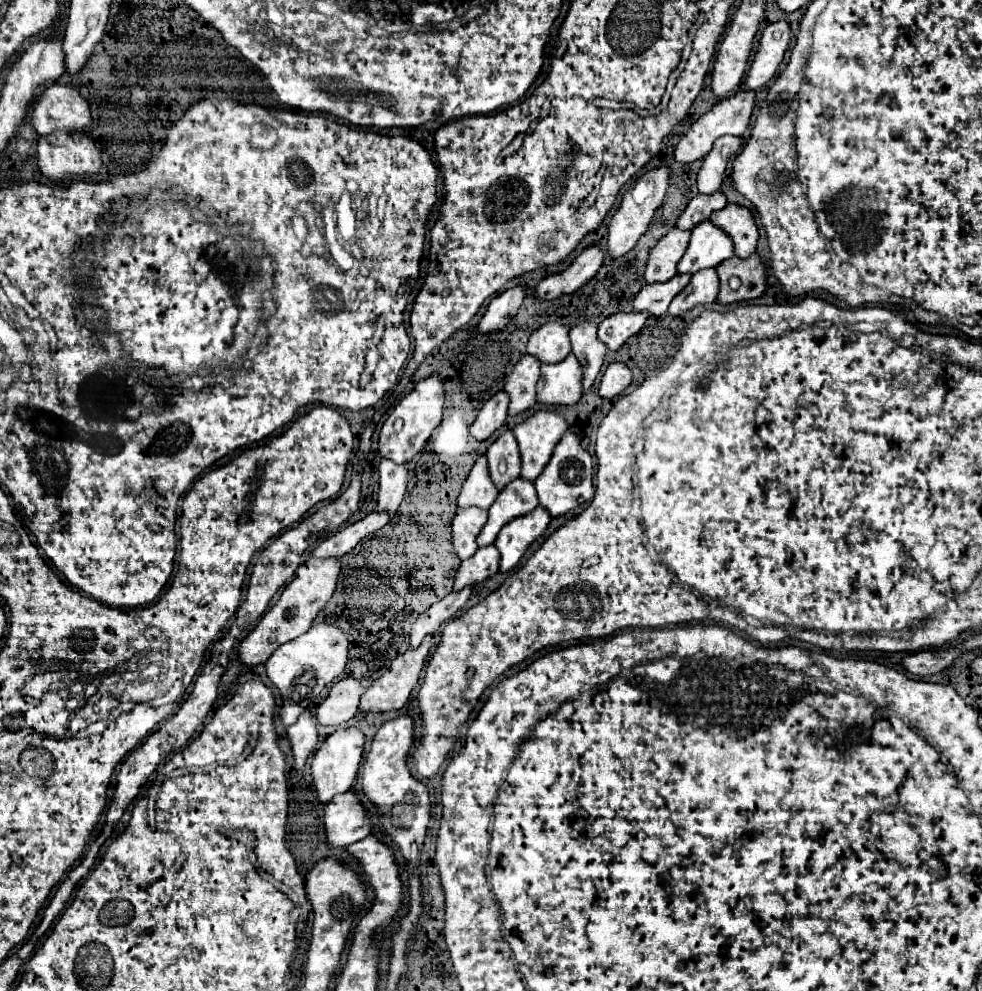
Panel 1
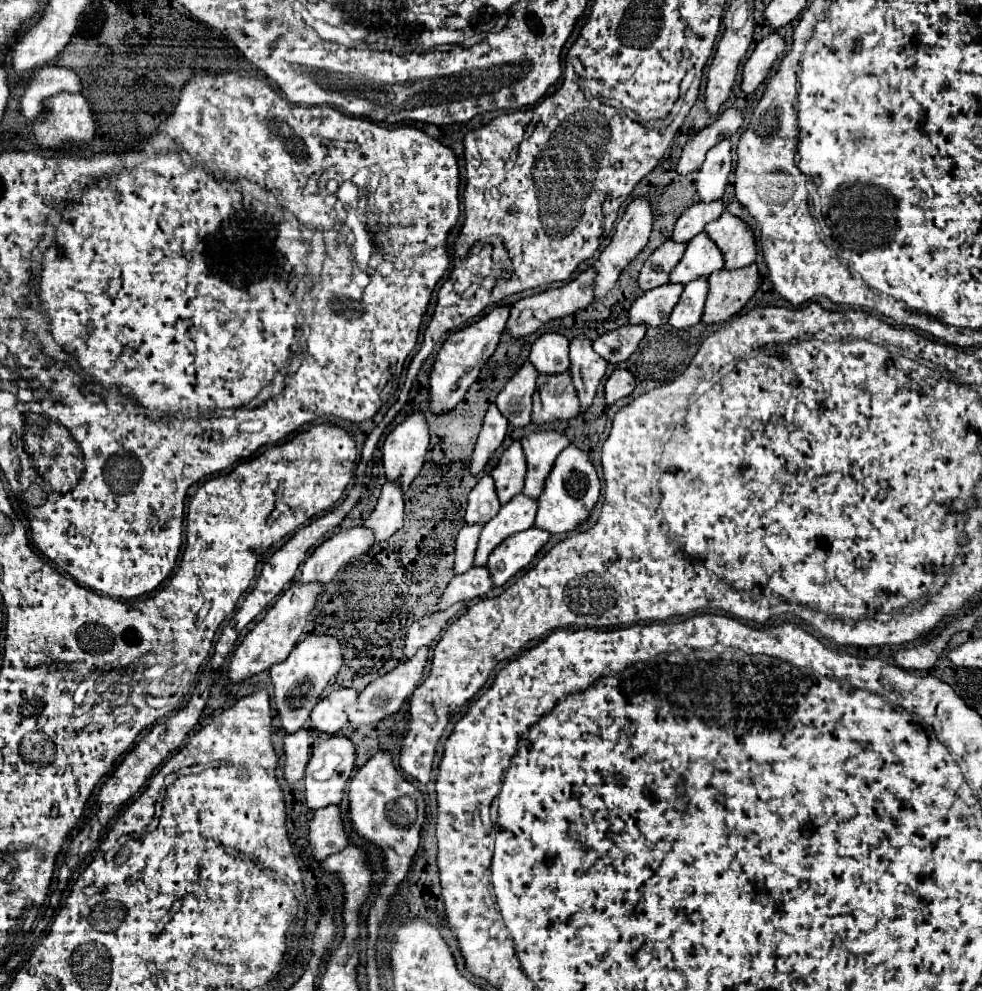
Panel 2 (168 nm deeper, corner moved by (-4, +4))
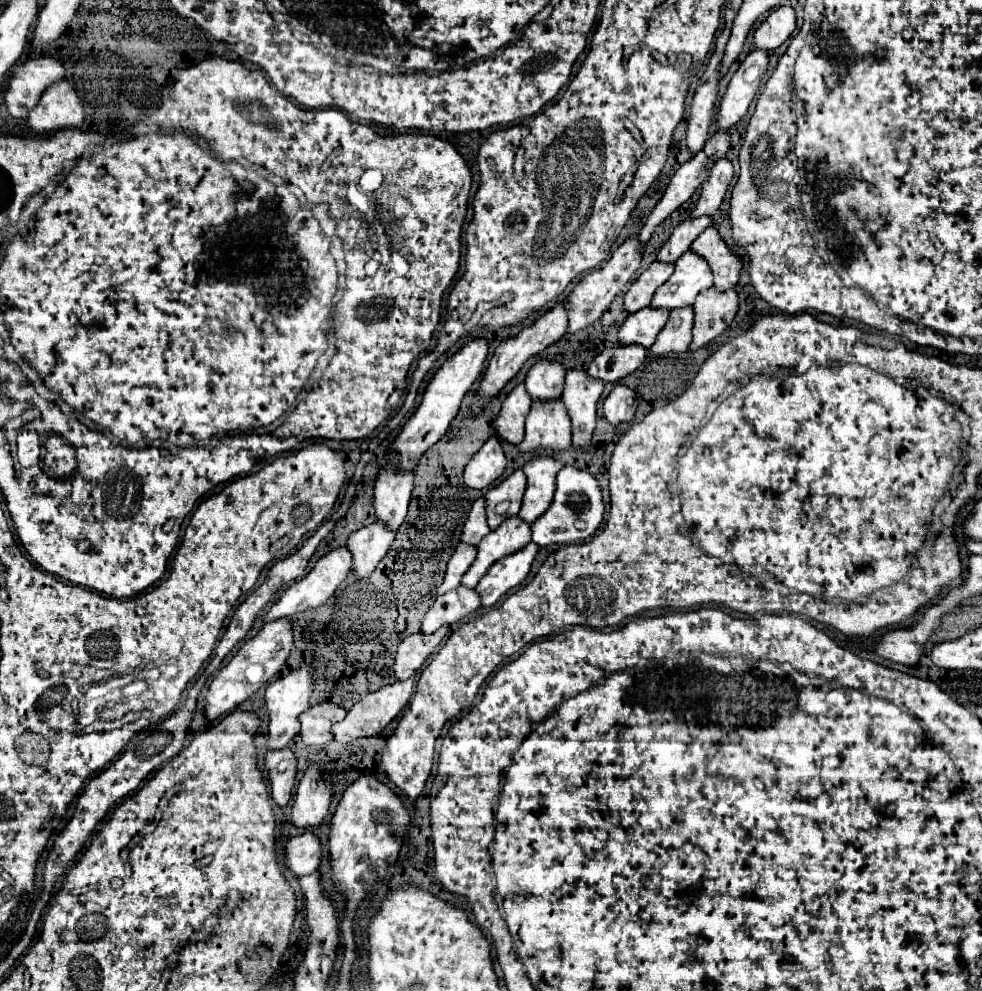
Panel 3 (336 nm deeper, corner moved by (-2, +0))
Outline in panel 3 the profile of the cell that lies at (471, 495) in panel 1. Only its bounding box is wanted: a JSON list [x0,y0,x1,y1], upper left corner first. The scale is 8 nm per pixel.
[462,497,490,545]

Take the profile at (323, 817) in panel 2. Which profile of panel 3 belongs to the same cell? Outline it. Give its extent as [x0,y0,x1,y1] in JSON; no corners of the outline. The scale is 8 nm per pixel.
[286,831,322,877]

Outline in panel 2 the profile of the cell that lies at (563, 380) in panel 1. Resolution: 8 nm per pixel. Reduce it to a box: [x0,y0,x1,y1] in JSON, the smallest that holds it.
[532,371,578,423]

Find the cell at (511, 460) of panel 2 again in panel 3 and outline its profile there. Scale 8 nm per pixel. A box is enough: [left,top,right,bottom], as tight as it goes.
[484,469,526,529]

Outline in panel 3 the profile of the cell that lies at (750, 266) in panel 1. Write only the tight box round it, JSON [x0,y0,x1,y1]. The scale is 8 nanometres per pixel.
[690,287,740,349]

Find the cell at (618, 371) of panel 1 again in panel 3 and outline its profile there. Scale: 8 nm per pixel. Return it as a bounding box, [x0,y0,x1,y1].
[604,385,636,425]

